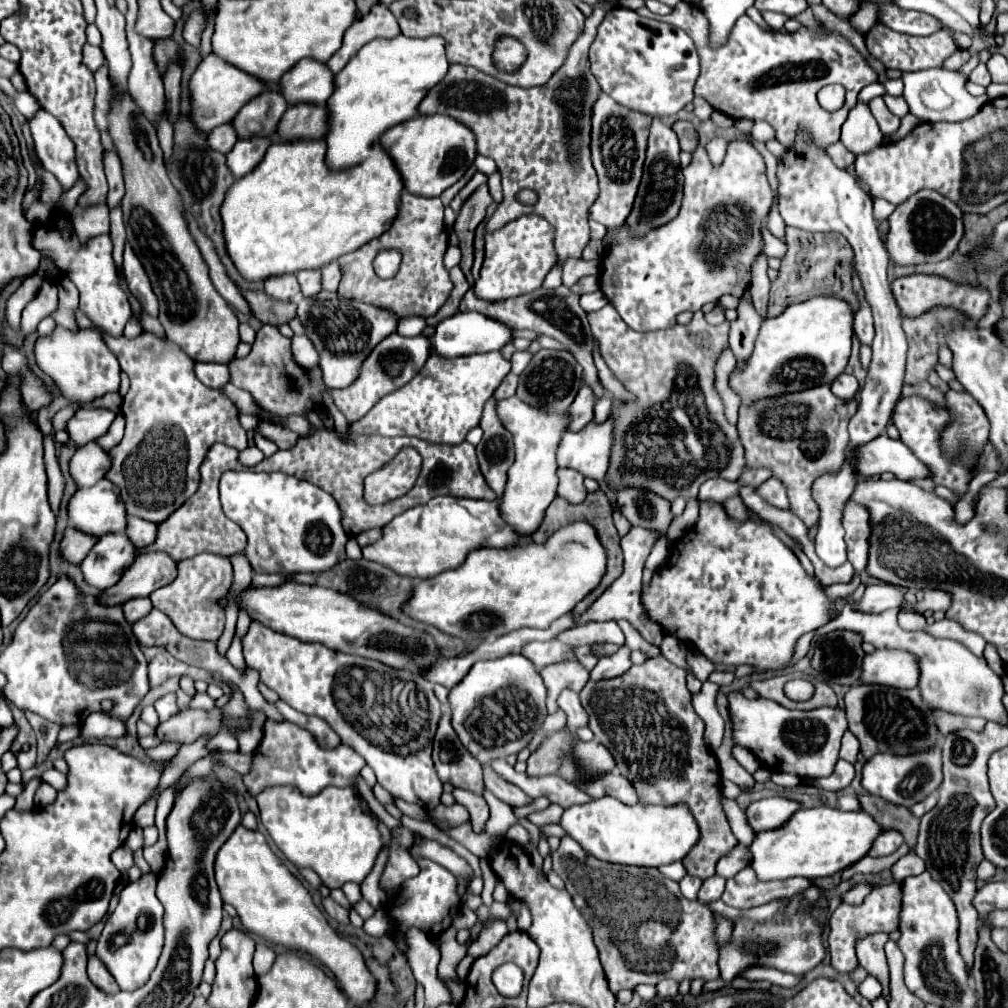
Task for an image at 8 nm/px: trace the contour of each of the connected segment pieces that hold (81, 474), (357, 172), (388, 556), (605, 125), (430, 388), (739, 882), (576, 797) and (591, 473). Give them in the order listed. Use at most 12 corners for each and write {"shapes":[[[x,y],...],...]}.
{"shapes":[[[96,442],[80,446],[70,458],[78,488],[104,478],[110,458]],[[272,144],[220,206],[244,280],[318,270],[380,236],[404,184],[370,148]],[[436,496],[382,528],[366,560],[416,580],[512,546],[498,500]],[[604,92],[590,150],[592,210],[622,226],[642,176],[650,120]],[[500,352],[442,362],[348,432],[456,446],[508,372]],[[744,868],[726,880],[722,900],[754,908],[810,886],[806,878],[760,882]],[[506,760],[492,770],[530,798],[546,796],[570,808],[590,800],[586,792],[558,776],[518,774]],[[610,418],[562,434],[556,462],[604,482],[610,458]]]}

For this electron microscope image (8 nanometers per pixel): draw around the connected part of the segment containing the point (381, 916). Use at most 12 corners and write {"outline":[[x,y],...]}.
{"outline":[[376,910],[364,922],[370,936],[382,936],[390,930],[390,918],[384,910]]}

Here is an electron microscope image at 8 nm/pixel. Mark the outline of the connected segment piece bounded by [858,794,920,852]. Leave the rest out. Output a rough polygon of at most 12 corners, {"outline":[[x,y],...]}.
{"outline":[[864,794],[858,800],[882,828],[902,830],[910,852],[920,820],[906,806]]}

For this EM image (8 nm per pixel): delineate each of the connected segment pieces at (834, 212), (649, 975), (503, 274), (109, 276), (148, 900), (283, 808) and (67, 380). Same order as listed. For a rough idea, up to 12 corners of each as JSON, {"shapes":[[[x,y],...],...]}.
{"shapes":[[[806,132],[778,160],[788,226],[840,232],[876,336],[850,446],[886,430],[906,334],[872,198]],[[570,836],[552,870],[610,990],[716,980],[712,912]],[[522,216],[486,234],[474,294],[538,290],[556,262],[552,226]],[[54,224],[34,230],[80,290],[80,310],[122,336],[130,312],[118,286],[110,236],[62,240]],[[156,878],[126,884],[96,956],[144,986],[164,944]],[[352,788],[258,794],[280,852],[324,886],[362,882],[380,848]],[[56,324],[34,344],[38,368],[72,404],[120,388],[96,328]]]}

